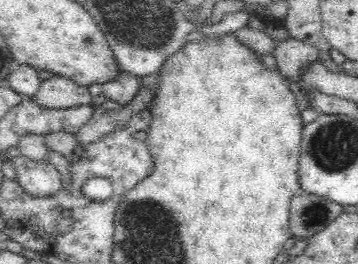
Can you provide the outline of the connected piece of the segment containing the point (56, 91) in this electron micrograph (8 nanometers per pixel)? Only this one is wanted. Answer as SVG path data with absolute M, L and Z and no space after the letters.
M54 74L52 78L41 82L33 98L40 106L52 109L91 104L90 91L87 86L80 86L70 78Z

